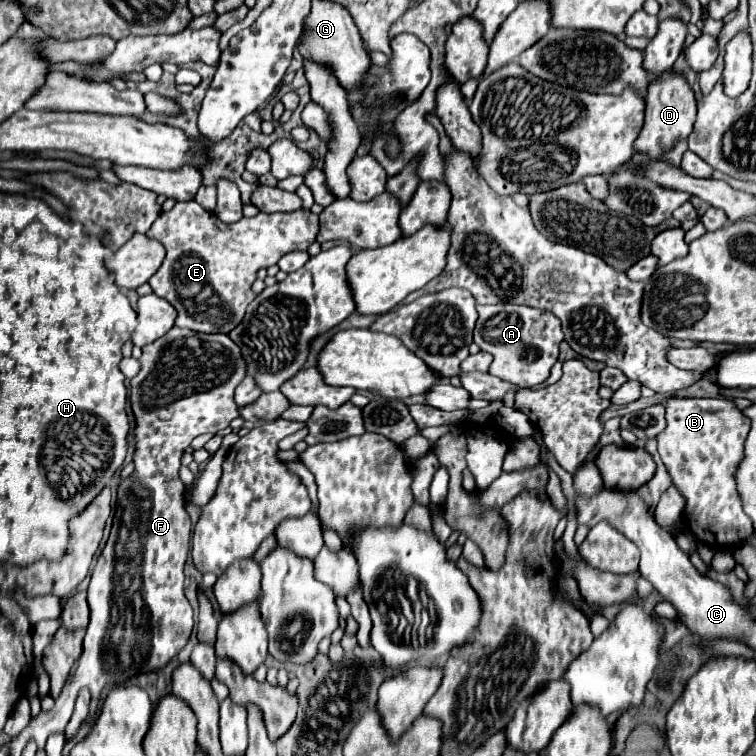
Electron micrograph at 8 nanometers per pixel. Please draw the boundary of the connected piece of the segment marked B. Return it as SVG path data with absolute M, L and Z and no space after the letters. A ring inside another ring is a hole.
M669 397L667 429L659 433L659 455L673 485L687 499L685 521L697 541L715 549L739 547L753 533L751 519L741 509L741 495L735 483L735 469L743 457L743 443L749 433L747 417L729 399Z

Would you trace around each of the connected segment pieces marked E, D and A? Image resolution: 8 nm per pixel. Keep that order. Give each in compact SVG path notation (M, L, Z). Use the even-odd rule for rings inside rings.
M175 203L175 207L157 217L147 231L147 237L157 239L167 249L167 257L159 271L149 279L155 295L167 299L177 309L177 327L199 333L229 333L241 319L247 305L255 299L251 285L257 279L257 271L275 265L289 251L307 251L319 231L319 217L307 209L285 213L257 213L255 217L243 217L237 223L223 223L215 213L205 211L199 203Z
M665 73L653 79L649 83L649 91L645 99L645 125L635 141L635 153L645 153L653 159L663 157L669 149L673 149L675 141L687 139L691 135L695 113L697 113L697 101L685 77L675 73Z
M515 303L477 305L477 313L479 319L473 337L481 351L493 355L489 373L521 387L545 383L553 363L559 357L559 343L563 341L561 321L549 311L539 311L535 307Z

